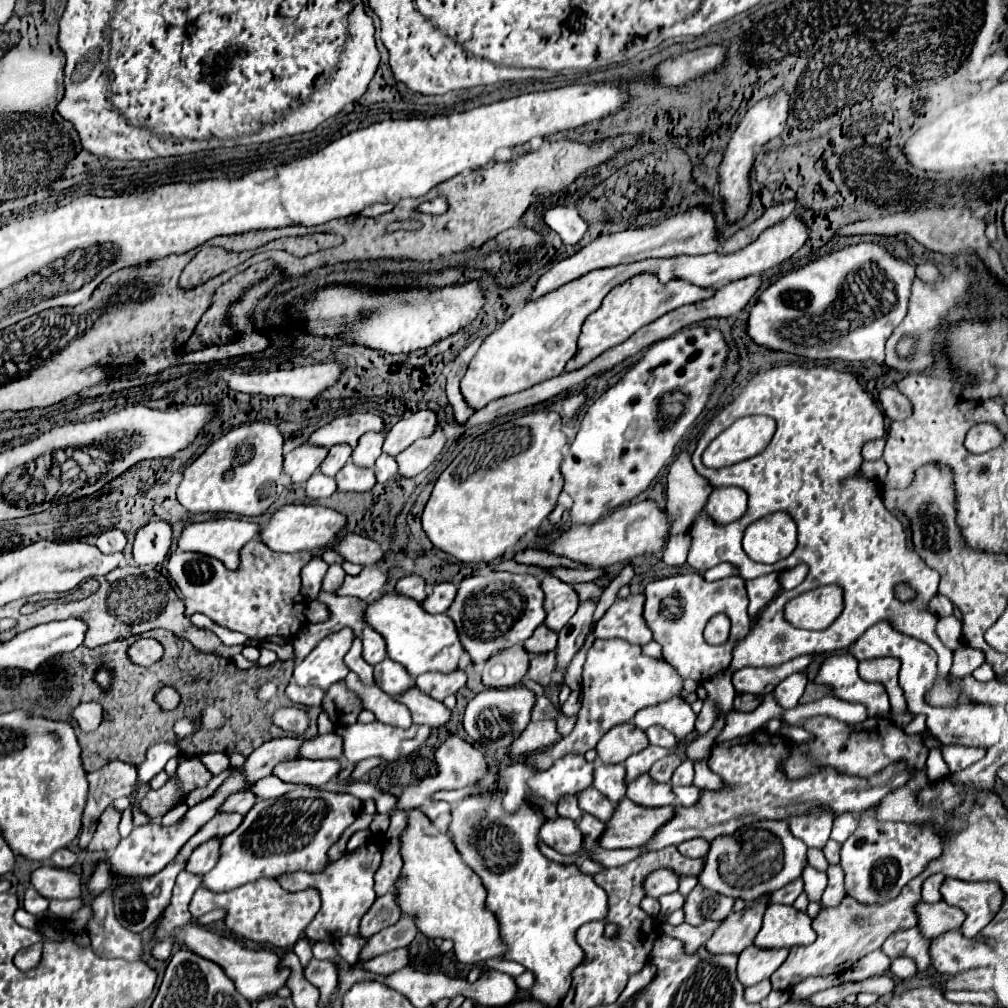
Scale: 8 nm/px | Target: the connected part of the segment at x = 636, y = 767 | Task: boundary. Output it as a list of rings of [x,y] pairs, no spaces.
[[[648,746],[644,752],[638,752],[638,754],[630,756],[630,758],[624,762],[624,766],[626,766],[626,770],[628,770],[628,782],[632,782],[636,776],[640,776],[640,772],[650,770],[650,766],[652,766],[656,760],[660,760],[660,758],[664,758],[664,756],[668,756],[668,754],[674,754],[674,752],[676,752],[676,748],[672,748],[672,752],[668,752],[666,748],[660,748],[660,746]]]

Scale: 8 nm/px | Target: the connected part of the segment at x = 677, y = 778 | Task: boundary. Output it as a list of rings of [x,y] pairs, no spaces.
[[[686,759],[680,766],[675,770],[671,784],[673,787],[676,786],[690,786],[694,779],[694,764],[692,761]]]

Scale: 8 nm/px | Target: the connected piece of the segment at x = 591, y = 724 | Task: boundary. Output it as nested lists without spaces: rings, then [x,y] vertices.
[[[612,638],[612,640],[596,640],[594,646],[588,650],[588,660],[584,664],[582,674],[582,708],[576,718],[576,726],[568,738],[562,738],[554,746],[534,752],[530,762],[536,768],[550,768],[554,760],[560,756],[578,752],[584,754],[586,750],[596,748],[598,740],[616,724],[624,724],[634,718],[634,714],[646,706],[660,704],[682,690],[682,678],[678,672],[664,660],[656,660],[644,656],[640,646],[628,644],[626,640]]]

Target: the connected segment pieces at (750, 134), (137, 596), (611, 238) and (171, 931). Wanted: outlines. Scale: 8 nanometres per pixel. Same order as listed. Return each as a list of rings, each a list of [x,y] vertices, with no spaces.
[[[778,90],[774,96],[762,98],[760,102],[756,102],[746,116],[742,118],[742,122],[738,124],[726,152],[724,152],[724,160],[720,164],[720,196],[724,198],[724,206],[726,206],[726,216],[730,222],[742,218],[750,206],[750,184],[748,184],[748,176],[750,176],[750,168],[754,164],[756,152],[774,136],[778,136],[784,130],[786,118],[788,118],[788,108],[790,108],[790,96],[786,90]]]
[[[120,566],[112,572],[108,572],[106,576],[100,576],[98,582],[100,582],[98,592],[94,592],[92,596],[88,596],[84,600],[50,602],[48,606],[40,608],[32,616],[20,616],[18,624],[12,628],[14,634],[28,630],[28,628],[36,626],[38,622],[80,618],[80,620],[88,620],[88,632],[86,632],[86,640],[84,640],[84,646],[88,646],[88,648],[98,648],[102,644],[122,640],[122,638],[128,638],[132,634],[138,636],[138,634],[144,634],[144,632],[156,630],[156,628],[172,630],[176,636],[190,640],[198,650],[212,652],[212,654],[224,656],[224,658],[232,658],[232,656],[240,654],[244,648],[244,646],[226,646],[218,640],[218,636],[214,632],[210,632],[206,628],[196,628],[190,622],[190,618],[184,614],[184,602],[180,600],[172,580],[156,570],[142,574],[142,578],[140,576],[134,578],[132,566]]]
[[[698,204],[694,208],[688,208],[676,216],[670,216],[662,220],[656,226],[646,226],[638,230],[622,230],[616,234],[604,234],[590,242],[588,246],[580,248],[574,256],[564,258],[562,262],[554,264],[536,284],[532,296],[528,300],[534,300],[538,296],[544,296],[596,268],[608,268],[618,264],[630,264],[646,258],[670,258],[670,256],[682,256],[682,254],[710,254],[720,248],[720,238],[716,232],[716,216],[708,210],[708,206]]]
[[[188,870],[180,872],[180,876],[176,878],[172,900],[170,900],[168,908],[164,910],[164,916],[162,916],[160,926],[156,930],[158,940],[174,938],[184,948],[190,948],[198,956],[220,964],[224,968],[224,972],[234,980],[238,992],[242,996],[246,996],[246,1000],[250,1000],[250,1002],[256,1002],[256,1000],[260,1000],[264,996],[270,996],[270,994],[276,994],[280,988],[286,986],[286,980],[290,976],[290,968],[280,966],[280,956],[274,950],[248,950],[248,948],[240,946],[238,942],[234,942],[230,938],[224,938],[224,936],[218,936],[218,934],[206,930],[206,928],[198,928],[192,922],[188,904],[192,900],[194,890],[202,884],[202,880],[204,880],[204,876],[196,876],[196,874],[188,872]]]

